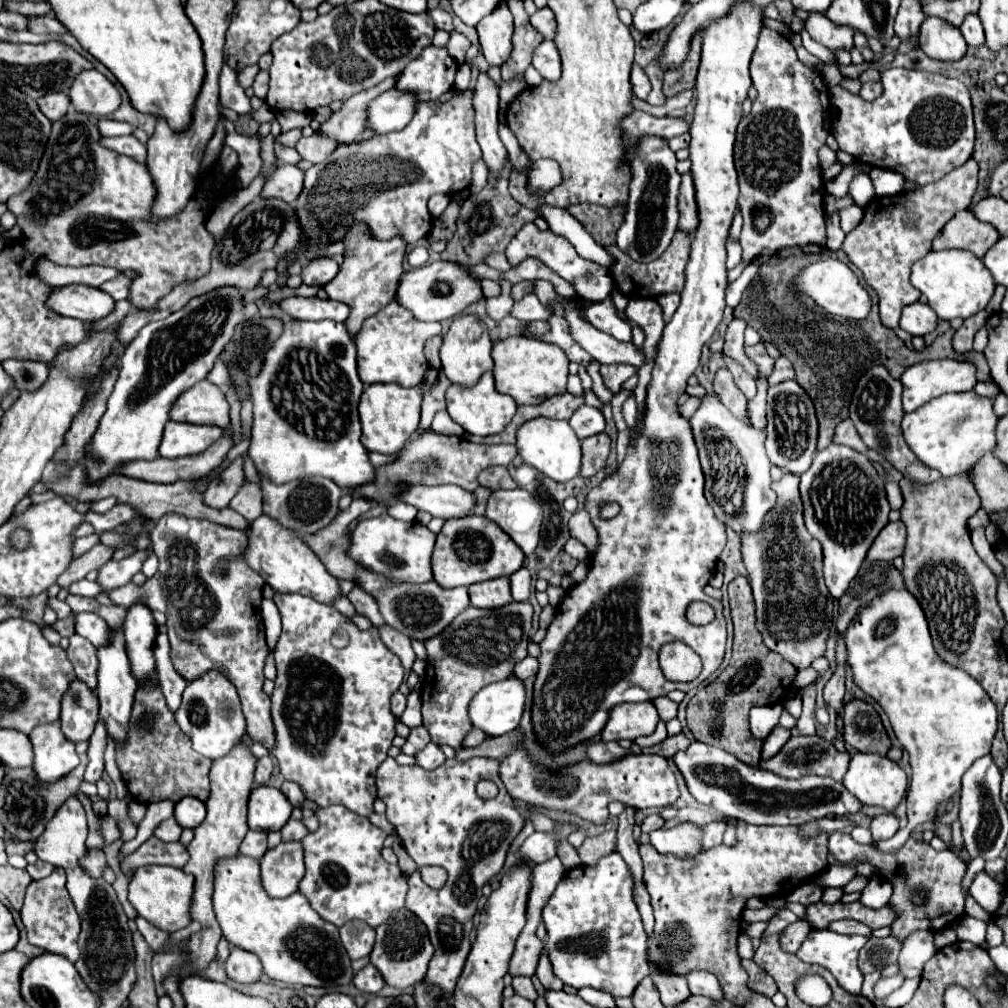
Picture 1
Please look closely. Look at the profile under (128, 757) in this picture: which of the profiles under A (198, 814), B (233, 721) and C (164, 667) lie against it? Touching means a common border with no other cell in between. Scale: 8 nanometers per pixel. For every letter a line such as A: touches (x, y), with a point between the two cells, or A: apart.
A: touches (190, 796)
B: touches (190, 741)
C: touches (165, 700)

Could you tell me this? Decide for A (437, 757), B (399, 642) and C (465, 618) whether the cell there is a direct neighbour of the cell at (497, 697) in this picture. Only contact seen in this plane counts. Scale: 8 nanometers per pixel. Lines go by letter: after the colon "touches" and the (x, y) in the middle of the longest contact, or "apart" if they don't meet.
A: apart
B: apart
C: touches (478, 691)

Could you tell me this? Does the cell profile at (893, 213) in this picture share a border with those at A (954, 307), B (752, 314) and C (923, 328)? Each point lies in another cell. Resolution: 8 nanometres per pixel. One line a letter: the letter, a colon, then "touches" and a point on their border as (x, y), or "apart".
A: touches (910, 272)
B: touches (885, 324)
C: touches (901, 310)

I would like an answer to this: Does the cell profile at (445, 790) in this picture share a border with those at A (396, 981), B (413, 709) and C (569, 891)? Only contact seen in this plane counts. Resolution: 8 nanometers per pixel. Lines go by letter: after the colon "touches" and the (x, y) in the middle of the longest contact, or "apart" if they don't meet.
A: touches (428, 936)
B: apart
C: apart

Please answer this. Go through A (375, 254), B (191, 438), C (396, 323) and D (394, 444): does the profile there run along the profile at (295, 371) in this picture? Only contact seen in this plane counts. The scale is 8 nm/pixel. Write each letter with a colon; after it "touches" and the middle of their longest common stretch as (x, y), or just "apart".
A: touches (347, 330)
B: apart
C: touches (356, 362)
D: touches (360, 422)

